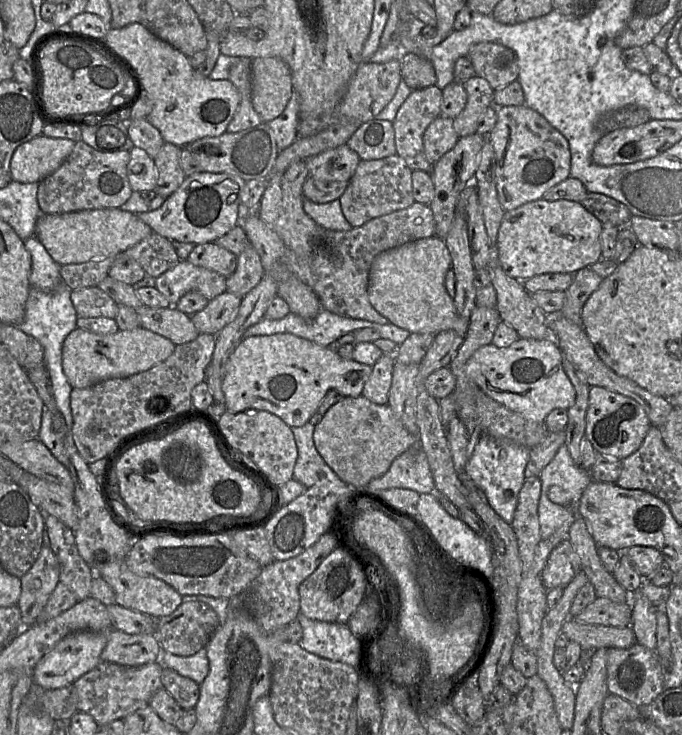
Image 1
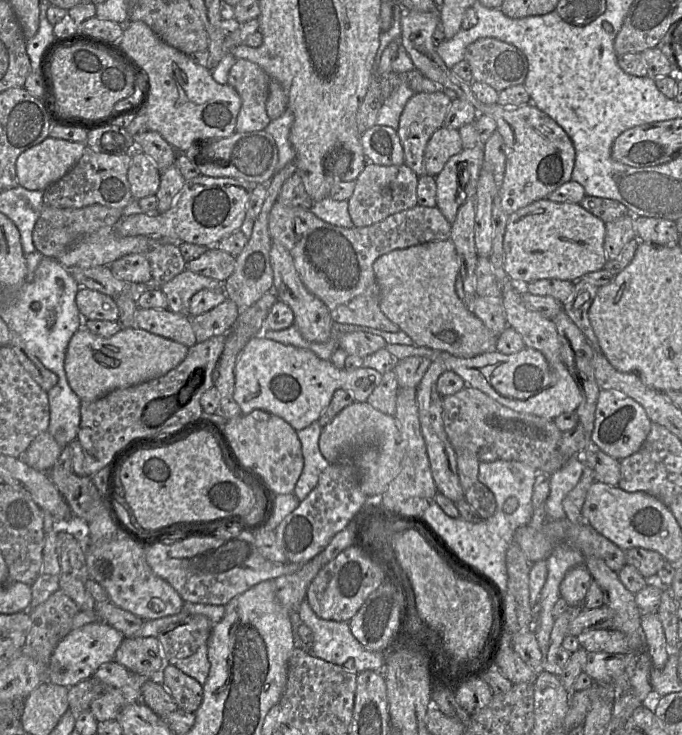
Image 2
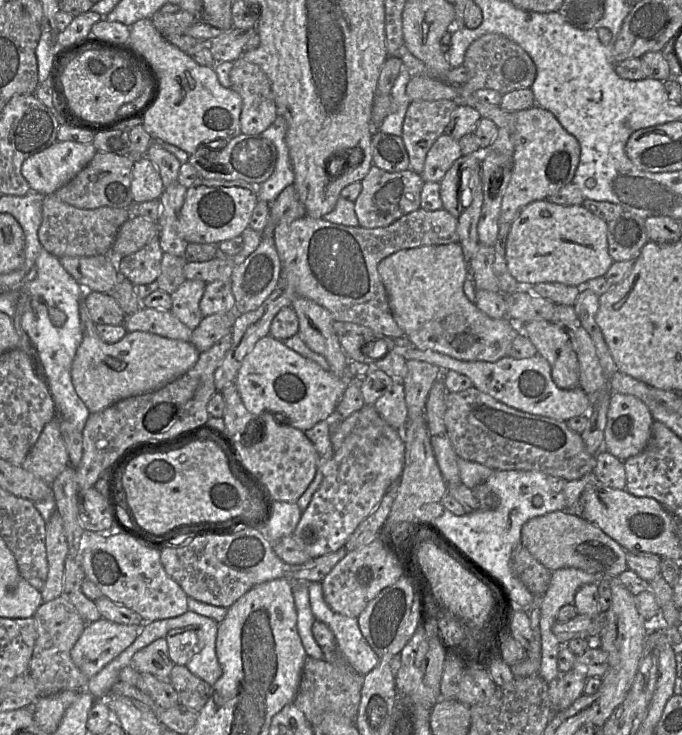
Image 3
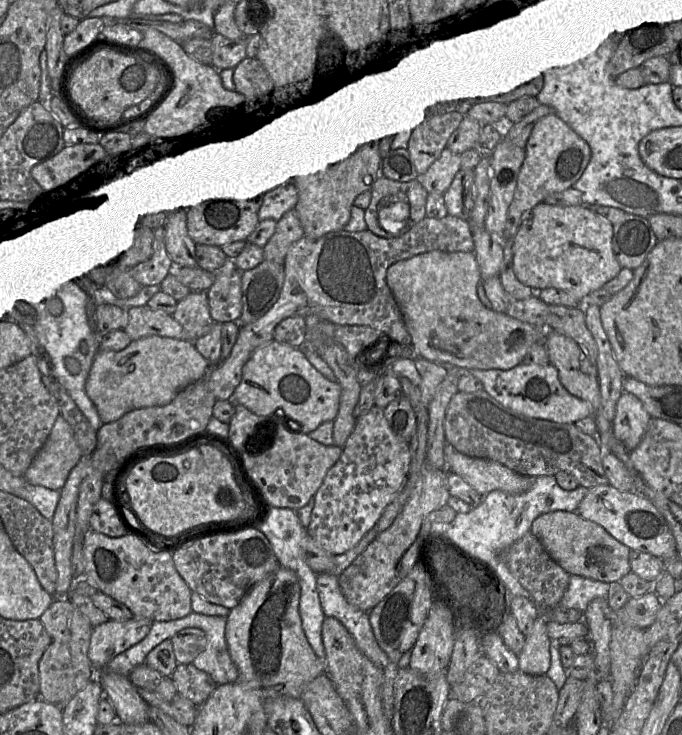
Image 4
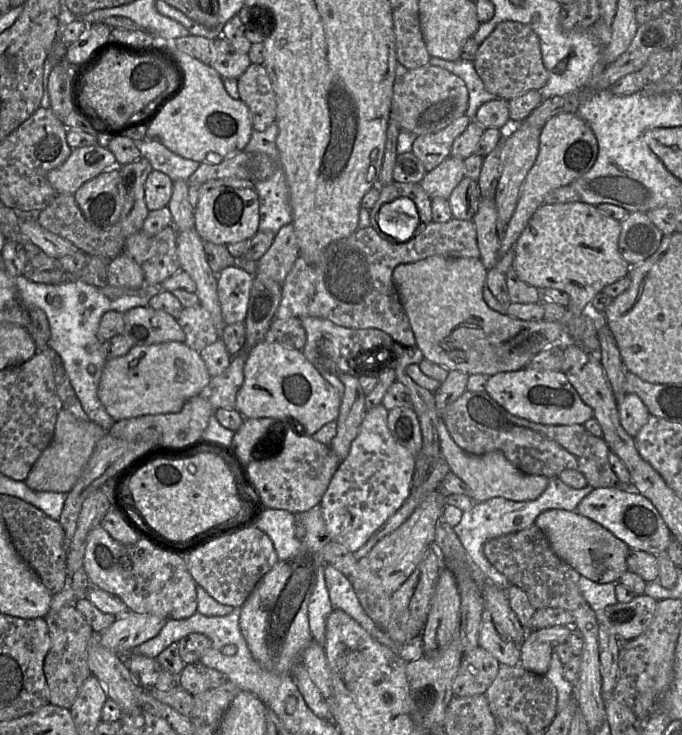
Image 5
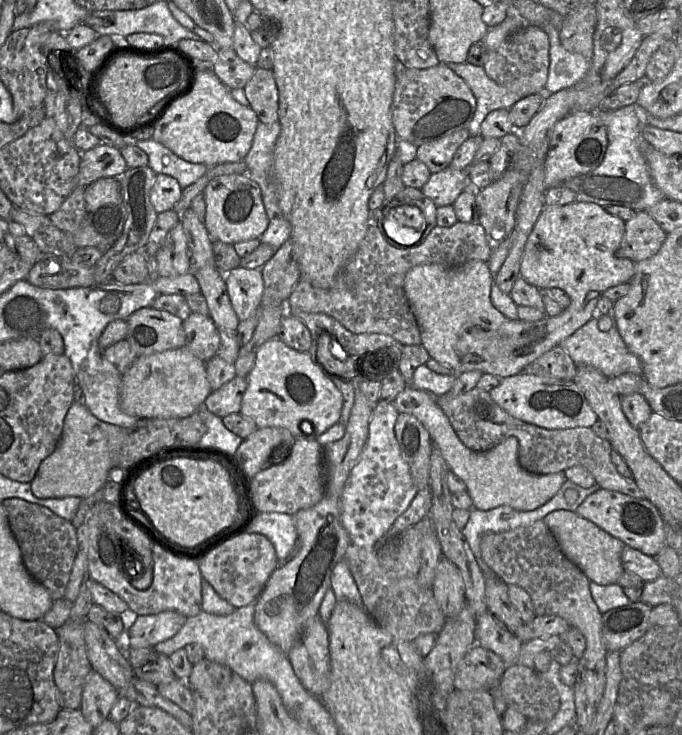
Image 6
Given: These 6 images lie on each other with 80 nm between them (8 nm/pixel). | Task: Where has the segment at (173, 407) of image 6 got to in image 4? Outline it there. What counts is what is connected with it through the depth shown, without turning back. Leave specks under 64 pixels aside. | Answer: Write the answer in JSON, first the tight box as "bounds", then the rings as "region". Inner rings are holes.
{"bounds":[85,335,210,423],"region":[[[152,335],[132,340],[120,351],[99,349],[85,390],[102,422],[108,423],[135,409],[170,403],[185,387],[205,377],[210,367],[193,341]]]}

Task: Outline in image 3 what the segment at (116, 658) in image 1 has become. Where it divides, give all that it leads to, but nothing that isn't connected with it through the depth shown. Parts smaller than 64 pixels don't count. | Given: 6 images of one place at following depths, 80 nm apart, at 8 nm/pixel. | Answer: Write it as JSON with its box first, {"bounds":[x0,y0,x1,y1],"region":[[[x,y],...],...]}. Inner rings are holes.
{"bounds":[130,638,174,678],"region":[[[159,638],[136,652],[130,664],[137,672],[150,673],[158,678],[169,678],[174,665],[165,638]]]}

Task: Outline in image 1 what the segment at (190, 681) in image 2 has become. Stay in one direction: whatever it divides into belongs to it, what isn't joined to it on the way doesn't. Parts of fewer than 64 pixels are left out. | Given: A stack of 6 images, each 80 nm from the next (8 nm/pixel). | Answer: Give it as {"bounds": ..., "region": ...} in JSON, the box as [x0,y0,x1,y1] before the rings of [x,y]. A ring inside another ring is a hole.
{"bounds":[161,668,200,709],"region":[[[170,668],[163,669],[161,680],[162,687],[172,695],[181,709],[195,709],[200,696],[200,684]]]}

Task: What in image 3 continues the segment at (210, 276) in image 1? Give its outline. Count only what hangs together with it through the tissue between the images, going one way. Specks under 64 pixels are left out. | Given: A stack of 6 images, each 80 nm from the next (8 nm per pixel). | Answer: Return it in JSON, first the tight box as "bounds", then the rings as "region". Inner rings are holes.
{"bounds":[171,279,206,330],"region":[[[186,279],[171,295],[171,312],[187,327],[194,330],[202,321],[199,304],[206,288],[201,280]]]}

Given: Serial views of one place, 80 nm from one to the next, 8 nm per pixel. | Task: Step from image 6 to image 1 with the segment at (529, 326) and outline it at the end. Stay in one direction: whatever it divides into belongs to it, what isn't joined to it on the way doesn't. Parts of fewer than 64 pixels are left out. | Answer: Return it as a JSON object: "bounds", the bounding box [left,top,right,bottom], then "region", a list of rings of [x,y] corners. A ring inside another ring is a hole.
{"bounds":[369,198,603,337],"region":[[[543,198],[505,211],[498,236],[499,262],[506,274],[527,280],[545,273],[571,273],[589,267],[601,257],[603,224],[580,202]],[[436,236],[407,242],[381,252],[375,256],[369,268],[369,301],[389,323],[410,333],[435,336],[442,331],[453,330],[465,337],[469,320],[459,316],[454,300],[445,287],[445,276],[451,268],[449,249],[444,239]]]}

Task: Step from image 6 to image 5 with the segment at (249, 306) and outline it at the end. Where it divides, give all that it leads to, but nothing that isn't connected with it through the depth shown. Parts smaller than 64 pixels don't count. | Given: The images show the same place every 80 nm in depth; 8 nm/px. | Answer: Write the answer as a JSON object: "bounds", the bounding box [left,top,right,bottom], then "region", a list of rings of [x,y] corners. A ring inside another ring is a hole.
{"bounds":[217,266,254,324],"region":[[[236,266],[217,274],[218,298],[226,324],[244,322],[254,275]]]}

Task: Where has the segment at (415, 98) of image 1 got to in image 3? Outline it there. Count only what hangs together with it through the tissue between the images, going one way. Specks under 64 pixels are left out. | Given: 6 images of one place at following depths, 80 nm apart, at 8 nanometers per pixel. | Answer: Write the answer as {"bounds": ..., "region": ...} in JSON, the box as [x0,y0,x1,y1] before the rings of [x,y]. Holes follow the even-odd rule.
{"bounds":[401,100,456,173],"region":[[[452,100],[412,101],[409,104],[401,135],[409,155],[409,170],[422,173],[429,149],[445,133],[456,107]]]}

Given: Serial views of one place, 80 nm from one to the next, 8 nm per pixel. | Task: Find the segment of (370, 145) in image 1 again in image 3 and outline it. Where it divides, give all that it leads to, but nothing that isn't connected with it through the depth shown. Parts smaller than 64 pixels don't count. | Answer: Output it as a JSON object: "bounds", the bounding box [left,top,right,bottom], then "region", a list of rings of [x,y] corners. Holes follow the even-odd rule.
{"bounds":[371,131,410,172],"region":[[[375,131],[371,136],[373,165],[387,172],[410,169],[407,149],[401,136]]]}

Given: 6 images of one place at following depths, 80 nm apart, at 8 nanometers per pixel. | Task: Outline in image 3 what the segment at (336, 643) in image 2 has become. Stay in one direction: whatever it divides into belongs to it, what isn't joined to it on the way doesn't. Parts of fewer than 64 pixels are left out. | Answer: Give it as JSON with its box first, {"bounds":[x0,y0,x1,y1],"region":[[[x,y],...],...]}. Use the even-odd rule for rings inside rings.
{"bounds":[308,582,381,675],"region":[[[311,582],[308,588],[315,619],[325,623],[334,633],[348,664],[361,675],[377,667],[381,658],[366,641],[357,618],[334,612],[324,599],[321,582]]]}

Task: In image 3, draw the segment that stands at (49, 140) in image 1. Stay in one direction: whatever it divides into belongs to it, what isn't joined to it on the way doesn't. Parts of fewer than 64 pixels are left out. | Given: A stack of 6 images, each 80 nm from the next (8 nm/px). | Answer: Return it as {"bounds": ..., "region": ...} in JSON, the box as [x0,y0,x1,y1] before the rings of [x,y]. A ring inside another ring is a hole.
{"bounds":[21,141,96,194],"region":[[[56,141],[28,157],[21,166],[21,173],[29,183],[31,192],[54,194],[87,166],[96,152],[92,143]]]}

